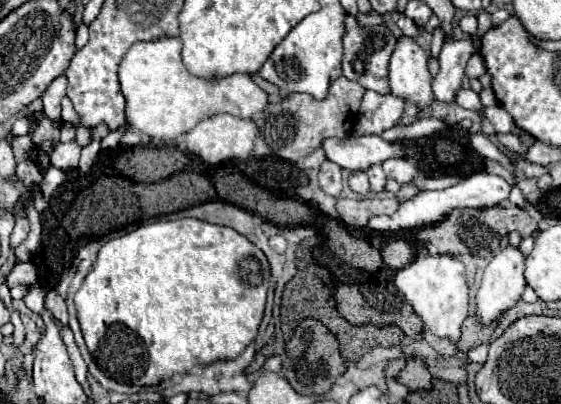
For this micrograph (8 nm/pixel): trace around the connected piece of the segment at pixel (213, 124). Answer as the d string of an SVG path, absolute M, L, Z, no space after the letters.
M215 113L201 123L197 123L189 133L187 133L187 151L199 155L205 163L217 165L227 159L241 159L245 161L253 153L253 143L257 137L257 125L253 119L239 119L229 113Z

